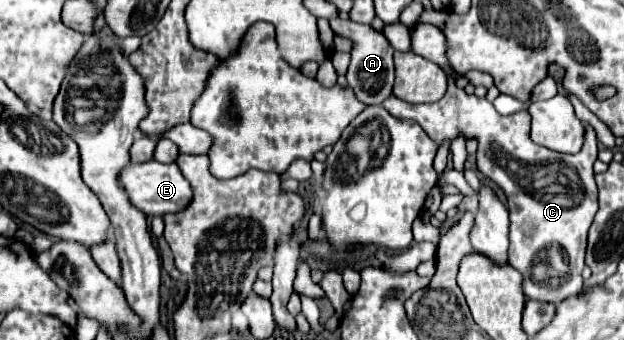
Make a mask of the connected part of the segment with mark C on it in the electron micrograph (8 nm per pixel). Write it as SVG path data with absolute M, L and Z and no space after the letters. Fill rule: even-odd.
M419 25L413 33L411 33L411 51L417 55L423 55L425 59L441 65L445 69L445 73L449 75L449 87L447 93L441 101L437 103L419 103L419 105L411 105L403 99L397 99L395 95L391 95L389 99L383 101L383 107L397 119L413 119L417 121L427 133L429 137L435 139L435 143L441 143L443 139L453 141L459 133L465 133L465 137L475 137L479 141L479 149L477 149L477 169L487 175L489 179L493 179L507 195L509 201L509 219L511 219L511 227L509 227L509 263L523 275L523 291L529 299L537 299L537 301L547 301L547 303L561 303L561 299L573 297L581 291L583 287L583 277L581 271L585 267L585 247L587 247L587 231L593 223L593 217L597 213L597 185L593 179L593 163L597 159L597 139L595 139L595 129L591 125L585 125L585 141L579 153L575 155L565 155L565 153L557 153L551 151L547 147L541 147L537 143L531 141L529 137L529 113L527 111L517 111L513 115L499 115L493 105L487 99L477 99L475 95L467 95L463 89L455 87L455 79L451 77L451 67L449 61L445 59L445 37L441 35L441 31L437 31L437 27L433 25ZM549 247L549 251L557 251L561 249L563 253L563 265L561 269L555 269L551 265L545 265L541 251Z

